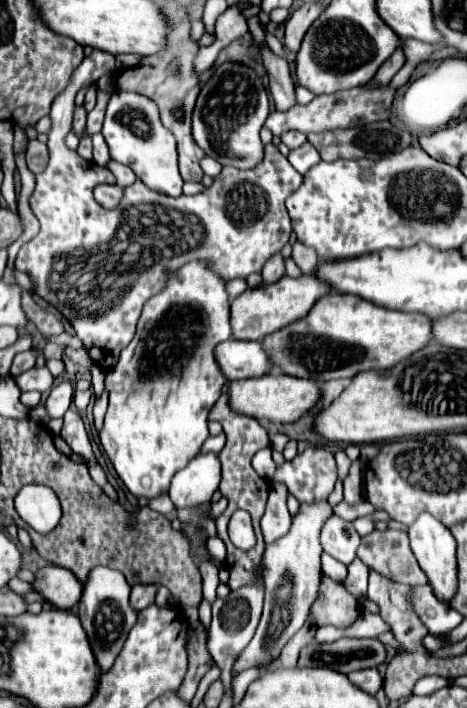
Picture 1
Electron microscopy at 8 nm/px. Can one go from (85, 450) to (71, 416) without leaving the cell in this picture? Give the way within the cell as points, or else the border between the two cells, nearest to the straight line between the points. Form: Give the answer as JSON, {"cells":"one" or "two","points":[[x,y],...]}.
{"cells":"one","points":[[80,433]]}

